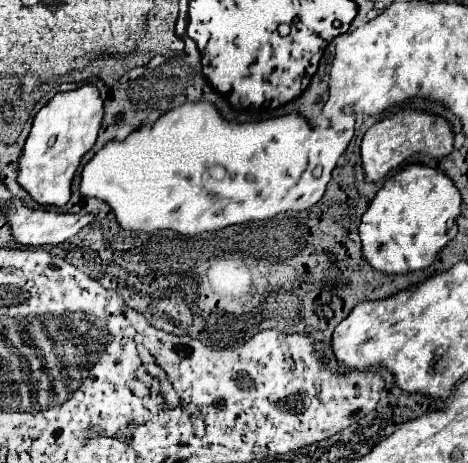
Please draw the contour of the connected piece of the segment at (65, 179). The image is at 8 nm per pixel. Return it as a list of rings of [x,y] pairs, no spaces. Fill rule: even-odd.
[[[80,86],[72,92],[56,94],[33,119],[20,156],[20,186],[38,202],[66,206],[72,196],[72,180],[86,152],[92,150],[104,116],[102,96],[96,86]]]

